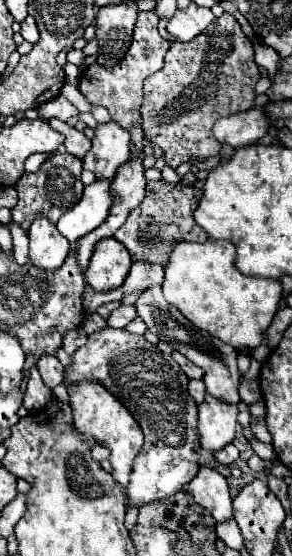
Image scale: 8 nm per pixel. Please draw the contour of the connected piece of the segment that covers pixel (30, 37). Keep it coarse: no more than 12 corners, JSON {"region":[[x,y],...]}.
{"region":[[32,16],[22,22],[24,40],[38,42],[38,28]]}

